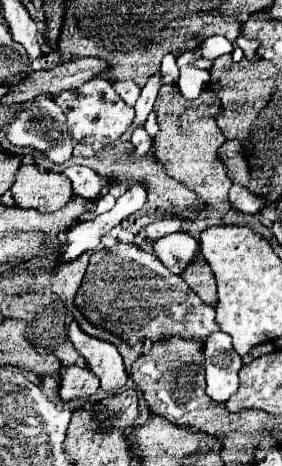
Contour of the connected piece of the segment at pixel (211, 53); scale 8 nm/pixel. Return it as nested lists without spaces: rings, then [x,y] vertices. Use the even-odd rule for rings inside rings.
[[[210,36],[202,42],[202,58],[204,60],[216,60],[218,56],[230,54],[232,50],[234,50],[232,42],[226,40],[224,36]]]

